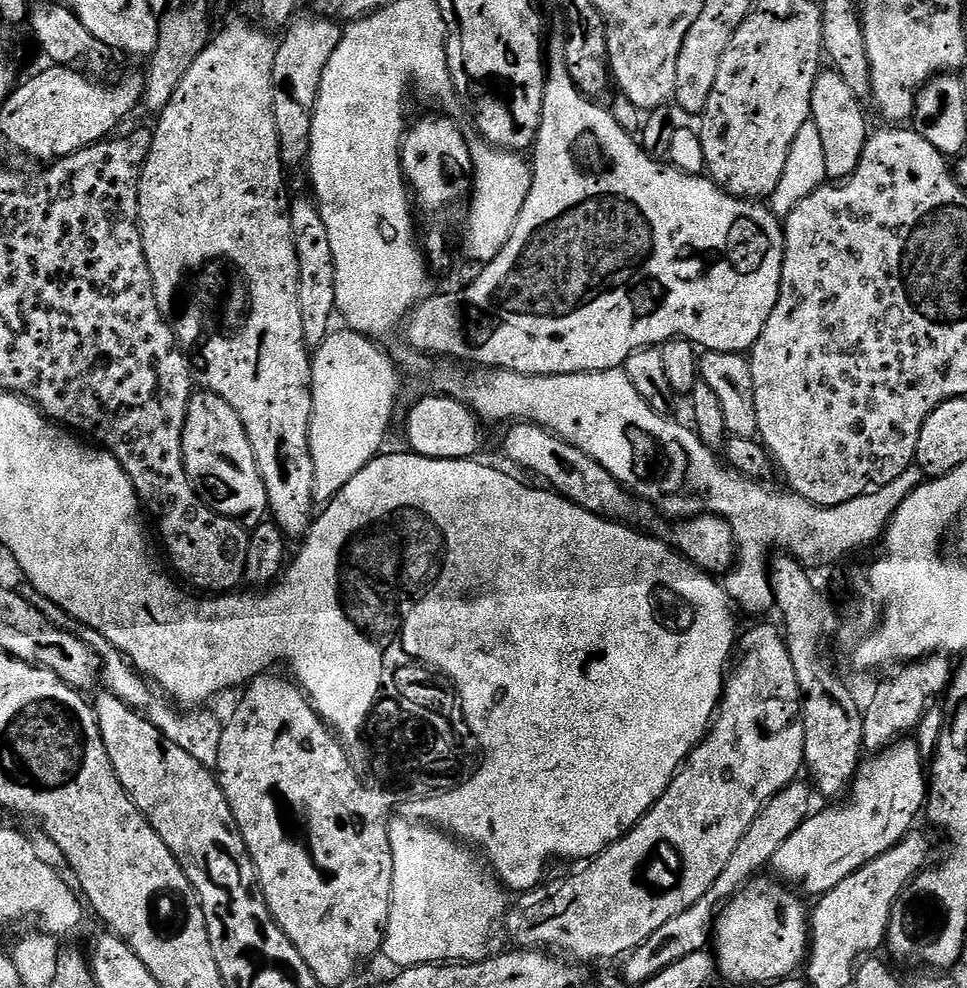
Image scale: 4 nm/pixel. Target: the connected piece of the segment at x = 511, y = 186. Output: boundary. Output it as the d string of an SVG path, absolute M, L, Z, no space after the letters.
M487 142L479 143L471 145L474 175L470 203L467 205L468 237L465 238L464 244L468 247L470 259L487 262L504 249L518 222L518 214L522 214L526 194L530 194L532 170L529 161L524 161L523 155L493 148Z

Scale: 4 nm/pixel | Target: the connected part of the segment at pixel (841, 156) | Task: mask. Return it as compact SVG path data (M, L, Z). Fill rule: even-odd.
M821 71L820 77L814 82L811 123L818 126L818 135L822 138L822 150L826 157L826 174L829 181L845 180L850 174L854 174L854 170L858 170L862 150L870 135L863 106L865 105L862 100L846 86L845 79L840 77L837 71Z

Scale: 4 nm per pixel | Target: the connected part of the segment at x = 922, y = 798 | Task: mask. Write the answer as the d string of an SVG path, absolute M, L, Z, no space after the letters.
M912 738L897 740L881 752L869 755L861 763L846 796L848 804L833 803L836 804L833 808L824 808L821 812L813 811L808 819L800 823L798 830L794 830L794 834L790 834L786 842L782 842L778 854L774 854L770 865L771 871L776 871L775 875L781 881L792 886L801 884L812 895L812 898L819 898L825 892L834 890L838 882L850 878L850 874L854 874L874 858L886 854L886 850L890 850L898 841L913 831L915 824L912 823L915 822L919 812L921 815L925 811L927 799L926 760L920 755L916 740Z

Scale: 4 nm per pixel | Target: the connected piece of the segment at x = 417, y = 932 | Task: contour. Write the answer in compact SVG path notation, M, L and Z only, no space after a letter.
M393 819L388 826L394 858L394 882L382 956L390 963L397 964L397 969L403 970L411 968L414 964L452 962L459 957L456 956L459 952L487 953L488 943L496 932L496 923L499 920L501 923L510 911L510 900L504 897L505 889L487 871L484 873L480 869L481 861L467 843L453 838L449 833L427 822L403 819Z

